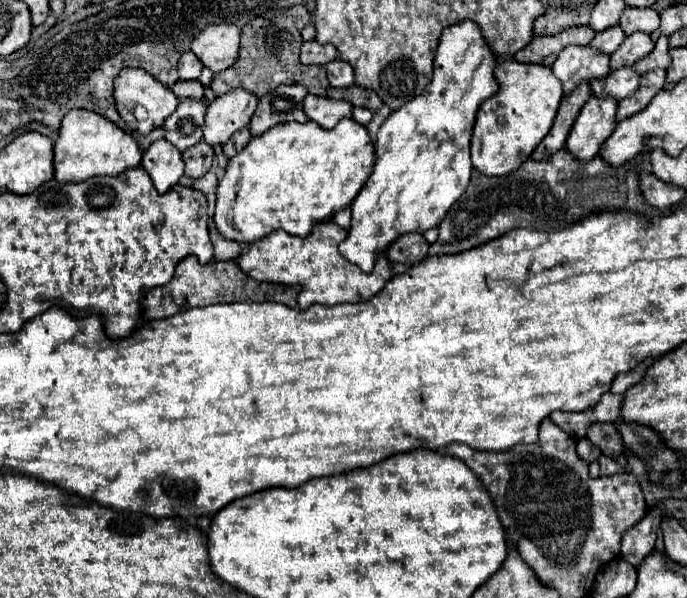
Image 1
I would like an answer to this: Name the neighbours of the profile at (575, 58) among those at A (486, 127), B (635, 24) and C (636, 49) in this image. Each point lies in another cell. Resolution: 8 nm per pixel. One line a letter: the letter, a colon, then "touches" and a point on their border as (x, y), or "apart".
A: touches (557, 79)
B: apart
C: touches (609, 62)

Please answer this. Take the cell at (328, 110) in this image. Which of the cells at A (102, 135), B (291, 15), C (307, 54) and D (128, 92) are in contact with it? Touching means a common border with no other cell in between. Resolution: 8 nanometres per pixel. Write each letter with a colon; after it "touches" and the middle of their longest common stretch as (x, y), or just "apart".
A: apart
B: touches (317, 95)
C: apart
D: apart

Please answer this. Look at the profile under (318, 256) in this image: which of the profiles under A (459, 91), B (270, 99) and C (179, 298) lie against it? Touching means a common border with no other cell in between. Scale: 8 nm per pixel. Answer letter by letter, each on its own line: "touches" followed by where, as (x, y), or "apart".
A: touches (355, 263)
B: apart
C: touches (270, 282)

